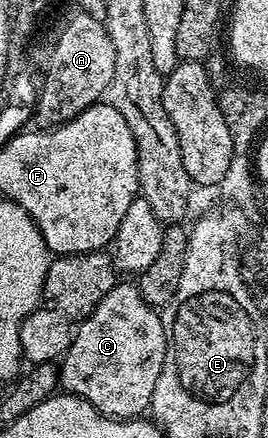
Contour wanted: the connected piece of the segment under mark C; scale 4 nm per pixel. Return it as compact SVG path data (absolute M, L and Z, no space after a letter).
M118 282L77 328L75 341L59 363L60 386L68 394L86 399L97 411L112 419L135 419L144 416L150 410L155 381L159 381L159 373L163 369L166 342L165 326L161 323L158 308L143 301L139 289L132 282Z

